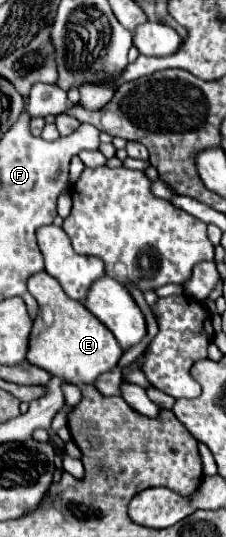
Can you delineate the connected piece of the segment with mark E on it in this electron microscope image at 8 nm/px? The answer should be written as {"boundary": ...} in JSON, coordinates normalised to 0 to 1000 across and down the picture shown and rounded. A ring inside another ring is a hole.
{"boundary":[[[168,507],[124,521],[124,540],[168,559],[177,570],[168,592],[186,596],[212,592],[204,600],[212,607],[195,607],[177,622],[168,622],[168,592],[150,596],[142,644],[133,659],[115,663],[133,678],[177,682],[230,700],[257,700],[283,711],[345,719],[416,715],[434,700],[522,682],[522,670],[540,667],[540,648],[522,644],[504,622],[487,622],[487,615],[469,615],[469,607],[451,607],[451,600],[434,600],[434,592],[416,592],[363,562],[292,551],[248,518],[230,518],[204,507]]]}

